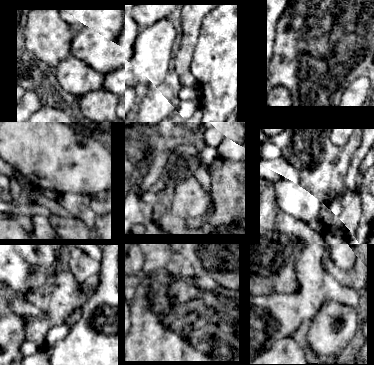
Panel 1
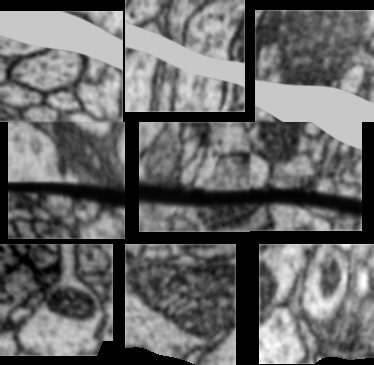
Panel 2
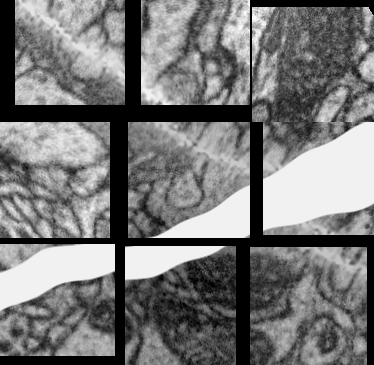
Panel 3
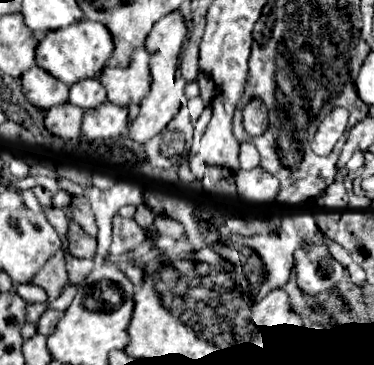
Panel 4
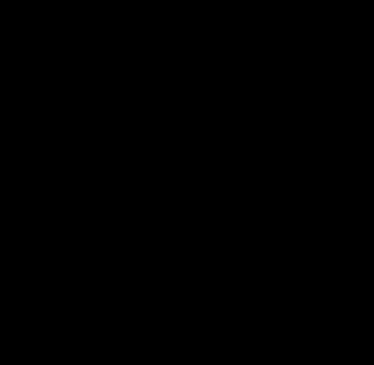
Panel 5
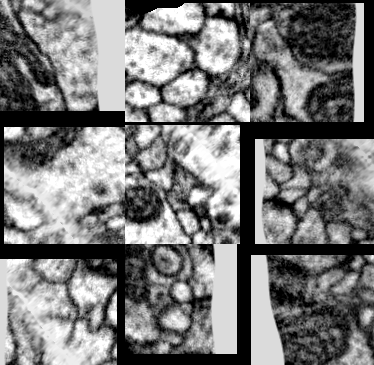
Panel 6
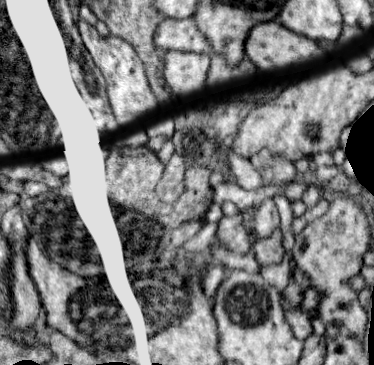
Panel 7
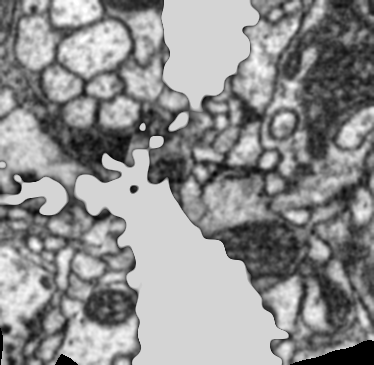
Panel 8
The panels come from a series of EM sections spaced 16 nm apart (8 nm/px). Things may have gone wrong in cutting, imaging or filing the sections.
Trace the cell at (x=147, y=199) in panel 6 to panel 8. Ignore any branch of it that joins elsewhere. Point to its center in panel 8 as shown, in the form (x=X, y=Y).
(x=105, y=326)

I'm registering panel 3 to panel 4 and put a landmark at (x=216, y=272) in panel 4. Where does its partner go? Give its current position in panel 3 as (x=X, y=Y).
(x=214, y=323)

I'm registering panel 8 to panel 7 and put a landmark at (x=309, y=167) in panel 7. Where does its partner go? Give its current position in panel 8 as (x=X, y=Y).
(x=33, y=220)

